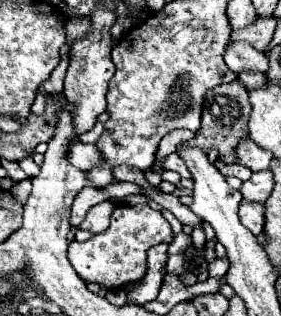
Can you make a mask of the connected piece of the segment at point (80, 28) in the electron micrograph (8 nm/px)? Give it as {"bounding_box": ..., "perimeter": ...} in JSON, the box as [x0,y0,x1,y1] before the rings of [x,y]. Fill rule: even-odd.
{"bounding_box":[66,17,90,45],"perimeter":[[[90,17],[70,19],[66,23],[66,45],[72,45],[76,39],[84,37],[90,31]]]}

